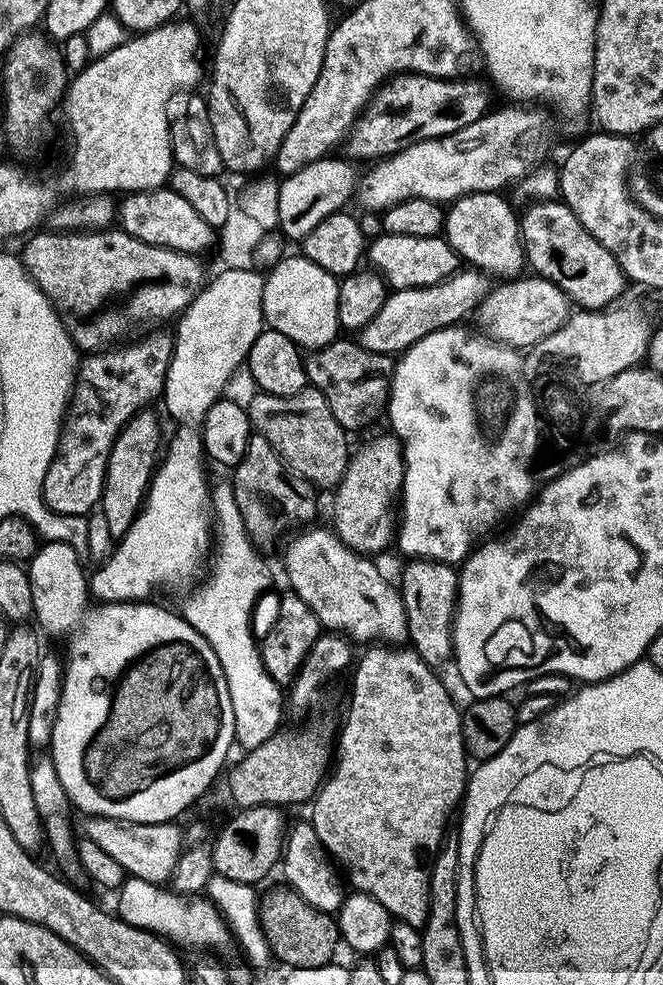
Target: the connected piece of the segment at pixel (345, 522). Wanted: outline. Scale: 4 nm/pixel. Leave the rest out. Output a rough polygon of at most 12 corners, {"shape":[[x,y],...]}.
{"shape":[[391,434],[351,453],[331,527],[347,548],[393,543],[404,449]]}

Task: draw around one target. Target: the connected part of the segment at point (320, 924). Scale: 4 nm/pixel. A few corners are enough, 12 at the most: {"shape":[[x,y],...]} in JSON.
{"shape":[[288,886],[263,895],[260,922],[289,969],[333,963],[340,928]]}

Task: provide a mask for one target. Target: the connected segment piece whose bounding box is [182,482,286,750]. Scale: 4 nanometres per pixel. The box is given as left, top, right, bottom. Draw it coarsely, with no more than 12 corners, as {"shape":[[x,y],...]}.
{"shape":[[231,483],[211,489],[212,577],[184,620],[214,650],[235,743],[282,728],[286,696],[252,637],[272,572]]}

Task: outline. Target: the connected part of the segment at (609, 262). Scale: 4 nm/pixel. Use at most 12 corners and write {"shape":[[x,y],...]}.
{"shape":[[559,199],[519,213],[531,271],[581,309],[615,305],[614,254]]}

